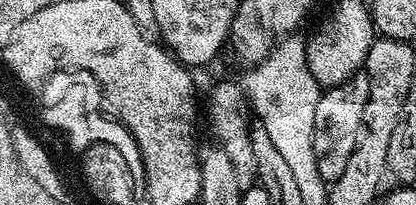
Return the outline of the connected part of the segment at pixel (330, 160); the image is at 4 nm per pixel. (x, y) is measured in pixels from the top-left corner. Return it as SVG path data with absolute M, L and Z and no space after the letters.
M362 71L321 94L316 108L314 143L316 168L326 183L332 183L344 175L344 167L348 167L348 159L352 159L364 133L367 103L368 79Z

